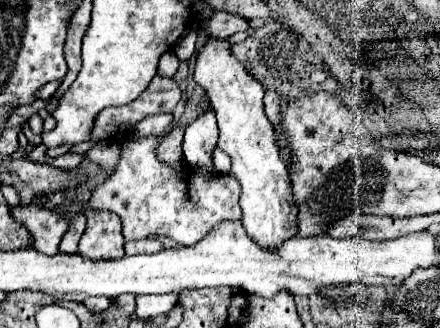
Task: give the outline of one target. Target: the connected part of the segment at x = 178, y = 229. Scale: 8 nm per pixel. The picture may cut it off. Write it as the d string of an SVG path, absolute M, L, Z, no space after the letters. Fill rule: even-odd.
M143 136L121 146L121 160L115 174L93 190L91 208L107 210L121 218L121 234L125 240L139 240L149 236L167 236L181 246L201 242L211 228L225 220L241 222L237 178L231 174L187 174L187 164L175 170L159 158L157 148L163 136Z

